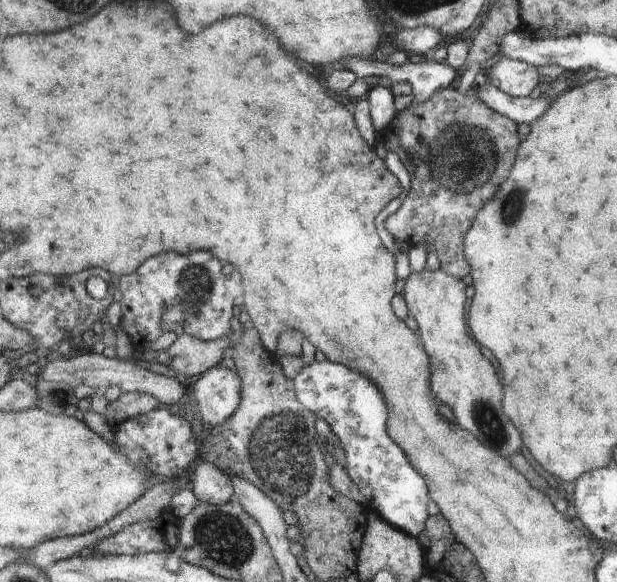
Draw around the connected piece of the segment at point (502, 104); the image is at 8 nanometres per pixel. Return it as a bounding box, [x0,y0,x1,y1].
[473,74,553,125]

